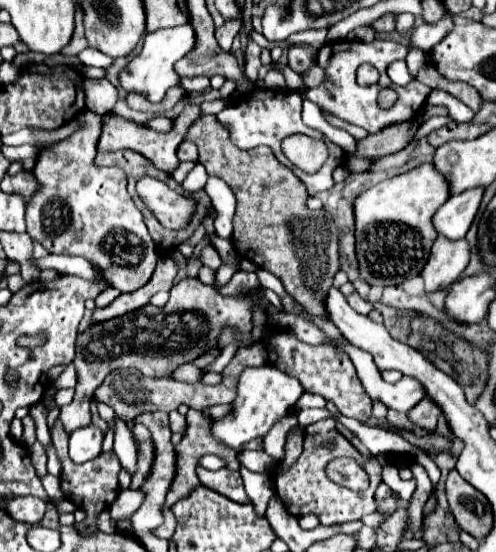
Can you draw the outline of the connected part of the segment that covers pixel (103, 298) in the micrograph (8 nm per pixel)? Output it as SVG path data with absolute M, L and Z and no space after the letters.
M110 286L95 298L95 305L97 308L104 308L121 294L121 291Z

